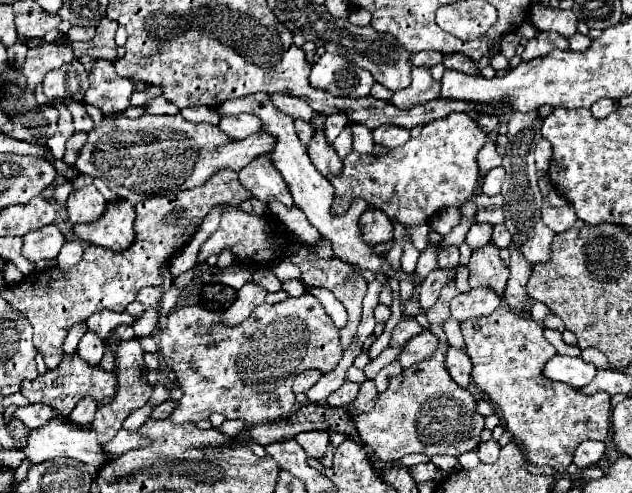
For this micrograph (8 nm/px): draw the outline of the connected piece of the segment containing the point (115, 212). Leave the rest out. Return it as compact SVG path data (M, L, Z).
M124 199L106 203L106 213L94 223L74 225L74 235L86 243L102 245L112 251L126 249L132 243L134 205Z

